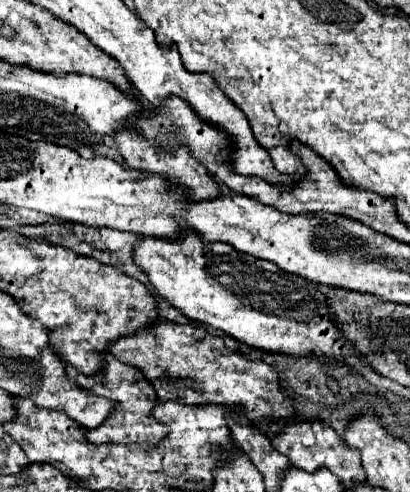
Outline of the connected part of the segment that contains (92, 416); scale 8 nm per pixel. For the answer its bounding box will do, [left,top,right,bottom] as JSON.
[59,397,111,429]

